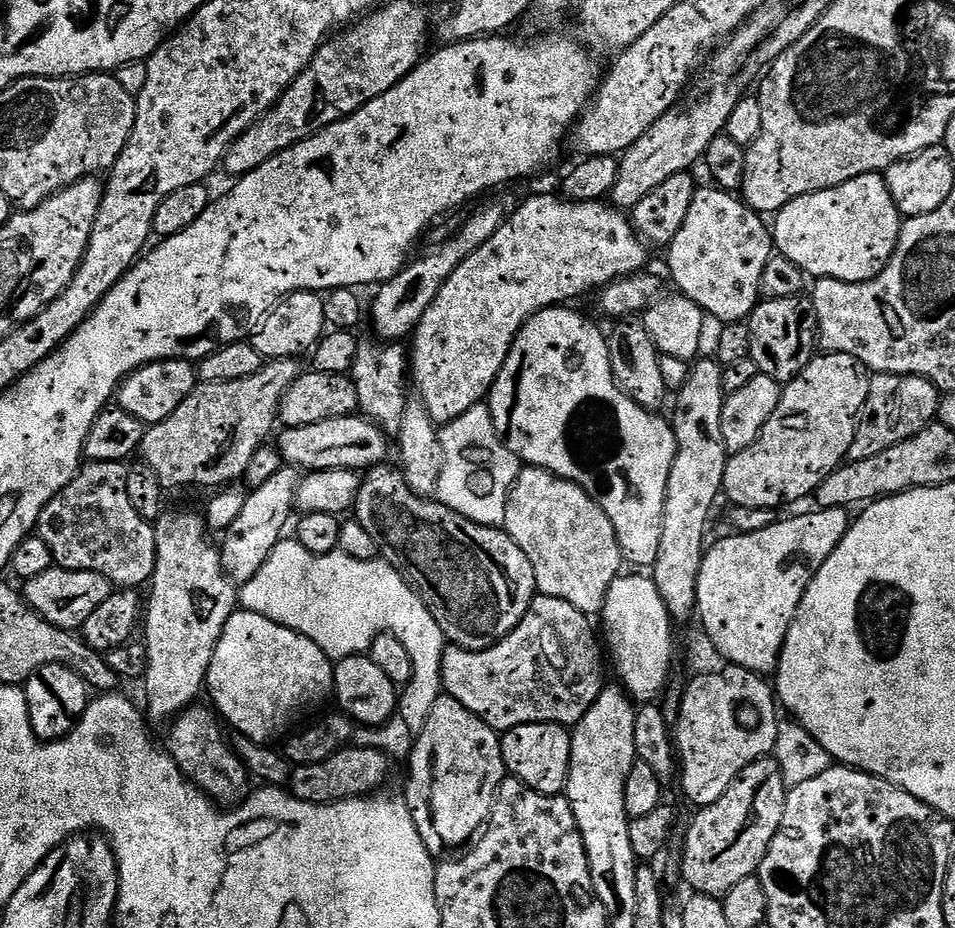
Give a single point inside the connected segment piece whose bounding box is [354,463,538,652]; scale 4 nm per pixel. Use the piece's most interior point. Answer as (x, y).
(477, 584)

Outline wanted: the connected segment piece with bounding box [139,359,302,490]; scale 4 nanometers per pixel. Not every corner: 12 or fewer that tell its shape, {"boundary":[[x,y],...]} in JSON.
{"boundary":[[299,359],[197,383],[145,431],[168,490],[228,486],[269,443]]}

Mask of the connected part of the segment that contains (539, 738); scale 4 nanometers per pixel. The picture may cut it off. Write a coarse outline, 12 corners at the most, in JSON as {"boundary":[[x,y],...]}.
{"boundary":[[527,724],[500,736],[505,769],[544,796],[567,789],[572,733]]}

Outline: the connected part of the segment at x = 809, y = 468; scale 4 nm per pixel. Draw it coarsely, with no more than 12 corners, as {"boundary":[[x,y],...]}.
{"boundary":[[824,352],[729,455],[723,495],[780,510],[848,460],[868,367]]}

